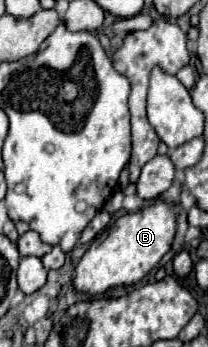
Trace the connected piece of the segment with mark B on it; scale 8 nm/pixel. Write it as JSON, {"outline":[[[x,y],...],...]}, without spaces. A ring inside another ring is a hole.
{"outline":[[[157,200],[139,212],[123,214],[113,226],[107,228],[107,232],[91,242],[89,250],[75,266],[73,288],[91,296],[103,296],[109,288],[123,288],[139,282],[169,252],[175,228],[177,220],[173,206],[163,200]]]}

